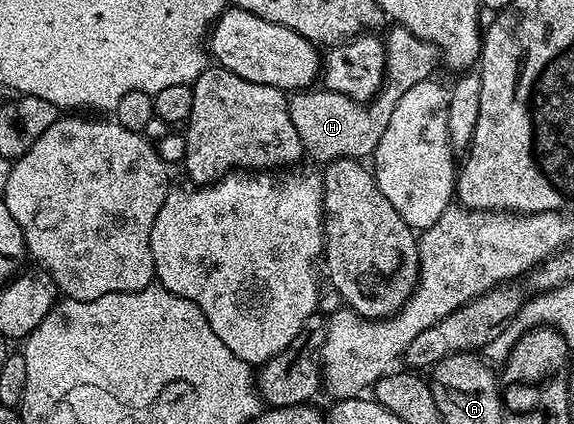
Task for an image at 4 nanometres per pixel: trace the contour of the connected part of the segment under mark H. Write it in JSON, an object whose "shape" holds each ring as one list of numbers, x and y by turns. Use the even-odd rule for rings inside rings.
{"shape":[[392,24,386,30,385,52,387,54,387,76,379,90,379,96,372,97,369,103,360,103,345,95,333,92,326,87,312,87,306,91,290,94,287,106,289,119,297,127,297,139,301,139,303,152,308,158,326,163,337,159,367,159,385,134,398,100,414,84,428,80,435,68,440,68,439,46,413,35,404,25],[391,28,391,30,389,30]]}

